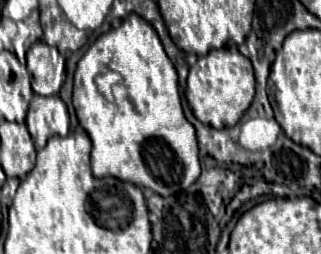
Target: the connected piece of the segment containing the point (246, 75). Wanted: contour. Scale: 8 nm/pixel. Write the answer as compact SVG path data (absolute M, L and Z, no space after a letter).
M227 47L211 50L207 56L201 56L191 68L187 78L185 98L199 122L213 128L235 126L243 112L249 108L255 96L255 76L251 62Z

